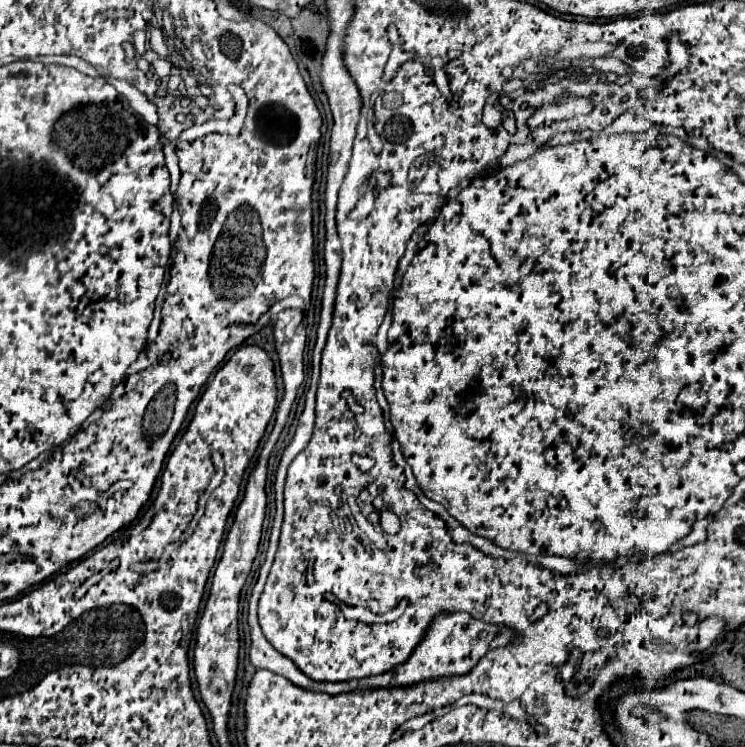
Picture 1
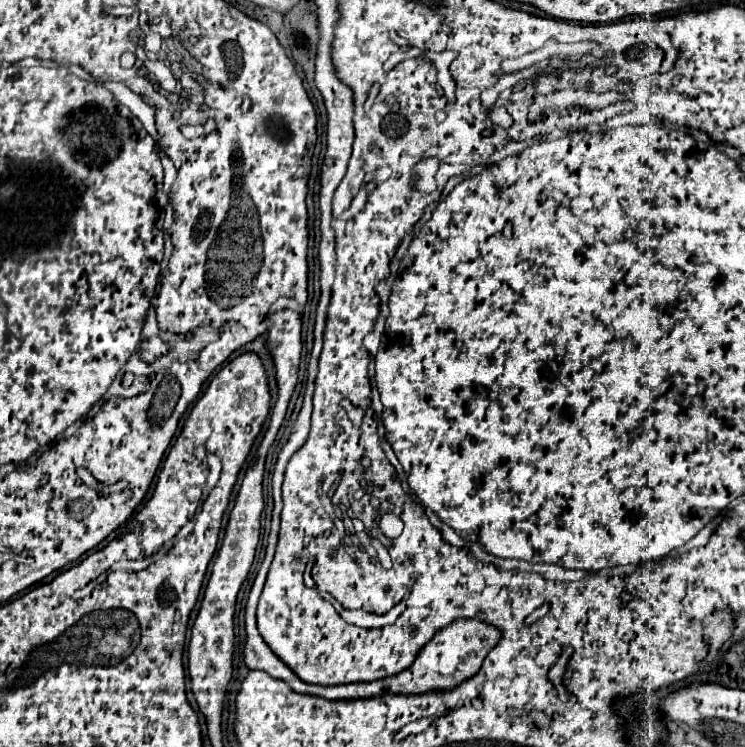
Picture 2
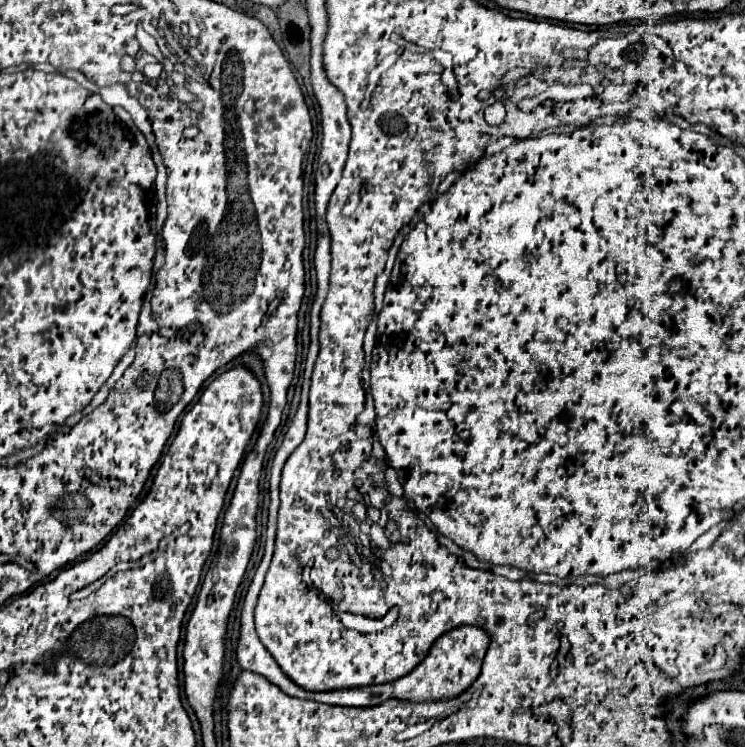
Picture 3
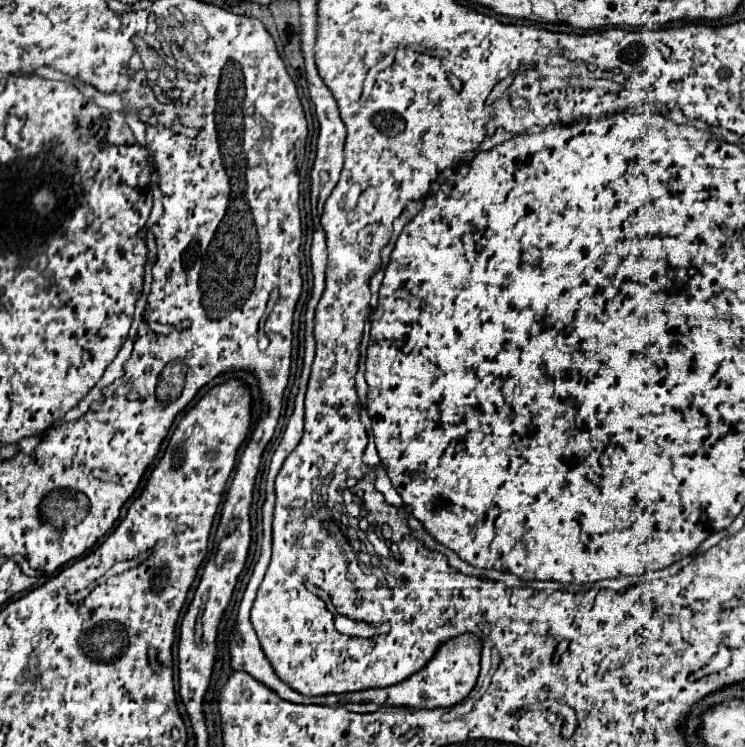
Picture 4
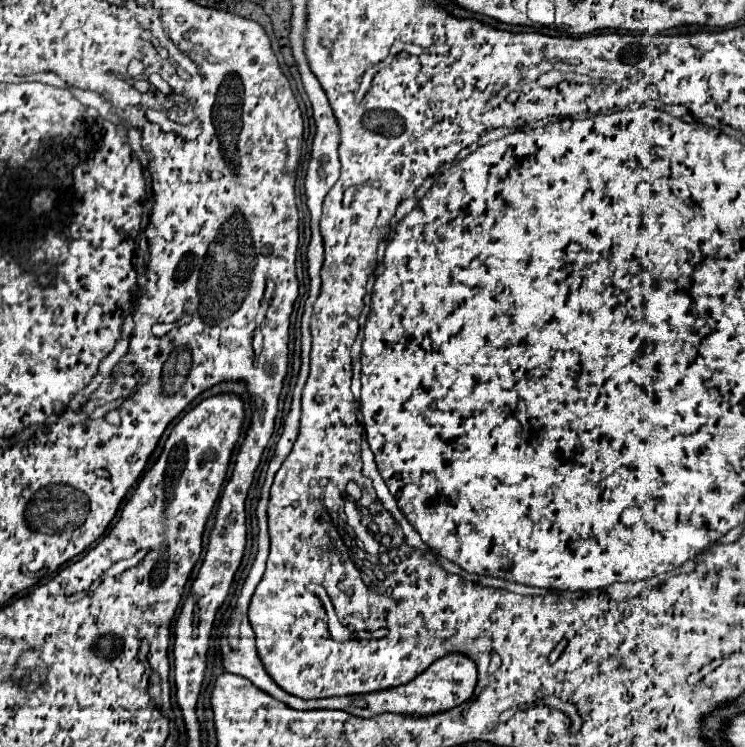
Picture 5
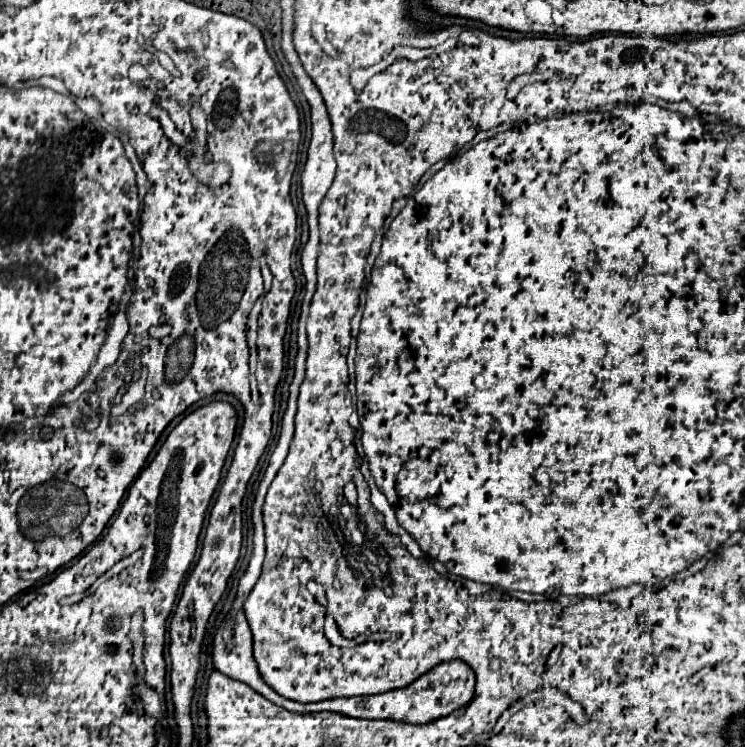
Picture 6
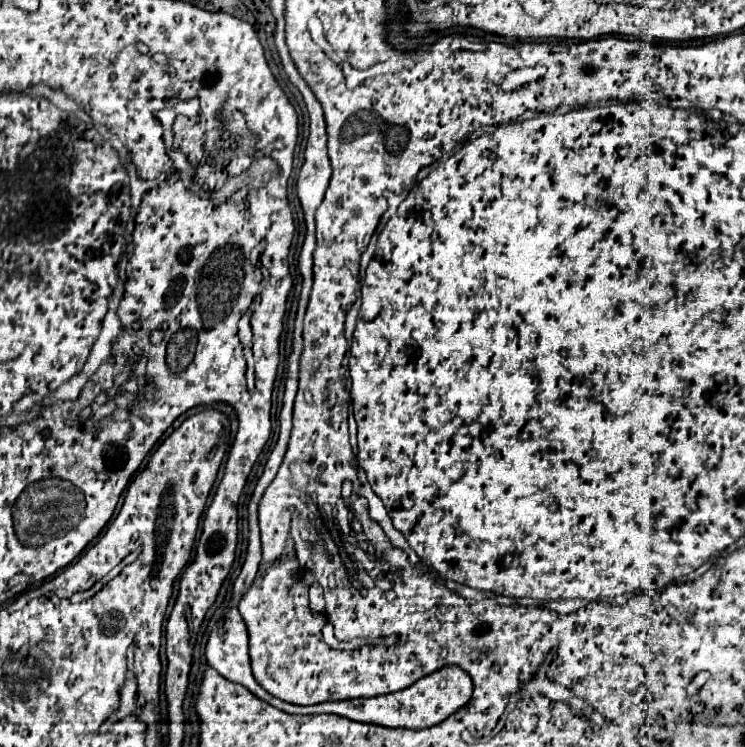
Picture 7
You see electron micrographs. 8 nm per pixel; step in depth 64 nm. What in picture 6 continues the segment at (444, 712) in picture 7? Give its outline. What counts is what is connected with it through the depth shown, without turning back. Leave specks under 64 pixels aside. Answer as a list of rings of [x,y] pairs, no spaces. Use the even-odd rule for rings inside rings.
[[[450,660],[450,662],[442,662],[438,666],[434,666],[430,672],[426,672],[424,676],[420,676],[418,680],[414,680],[412,684],[408,684],[406,688],[398,688],[398,690],[390,690],[384,694],[374,694],[374,696],[358,696],[358,698],[330,698],[324,702],[310,702],[310,704],[302,704],[302,708],[298,708],[300,714],[306,712],[338,712],[344,716],[354,716],[354,718],[392,718],[392,720],[400,720],[400,722],[418,722],[418,724],[426,724],[432,722],[440,716],[448,716],[450,712],[454,712],[456,708],[468,704],[474,696],[474,670],[468,668],[466,662],[462,660]]]

